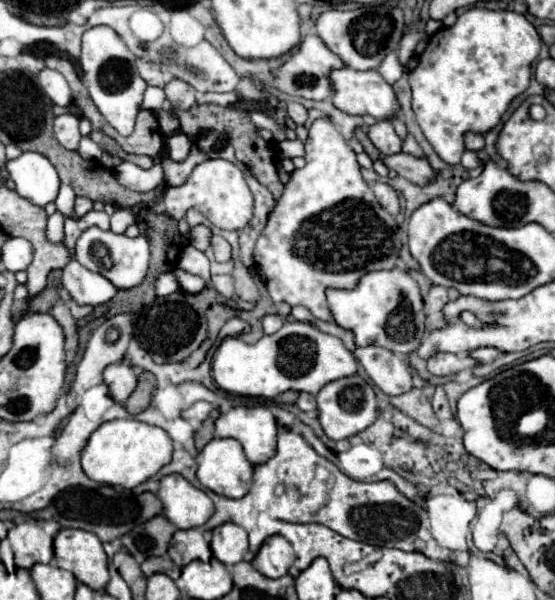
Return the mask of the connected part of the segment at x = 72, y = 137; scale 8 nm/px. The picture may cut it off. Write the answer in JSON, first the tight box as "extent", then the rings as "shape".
{"extent":[54,113,80,151],"shape":[[[72,113],[66,115],[58,115],[54,121],[54,135],[60,141],[60,145],[64,145],[66,149],[76,151],[78,143],[80,143],[80,129],[78,129],[78,117]]]}

